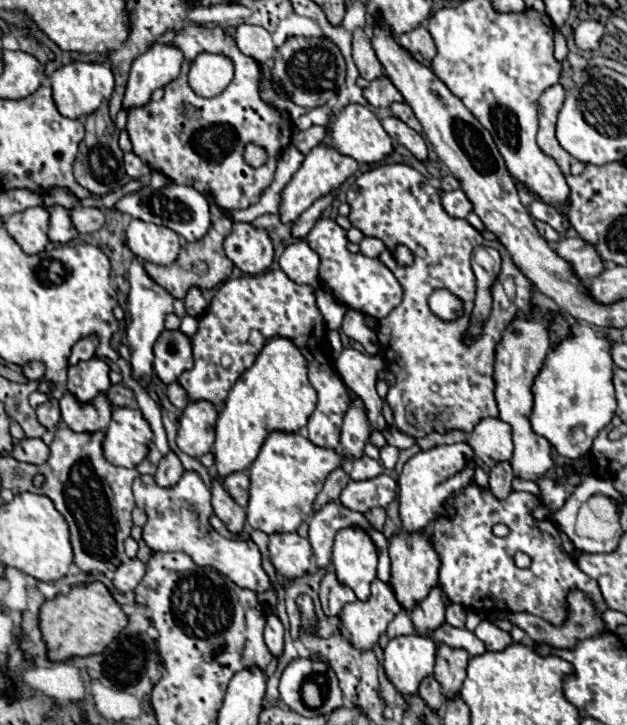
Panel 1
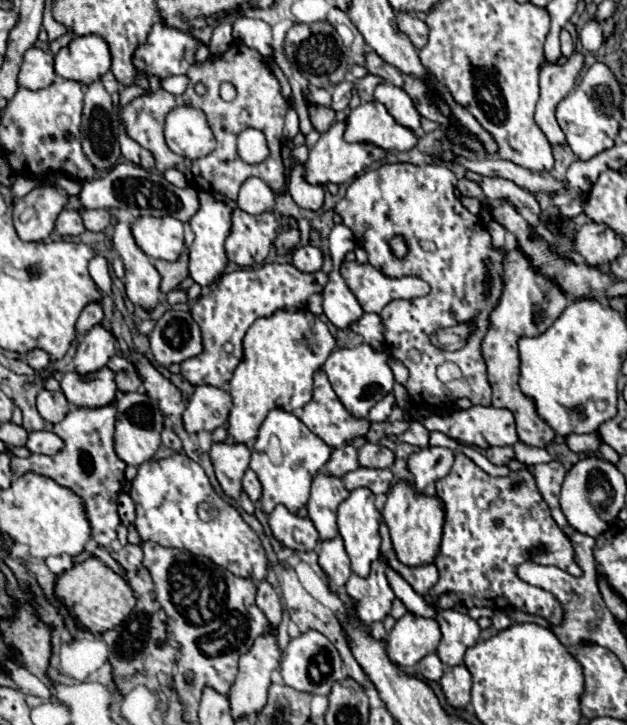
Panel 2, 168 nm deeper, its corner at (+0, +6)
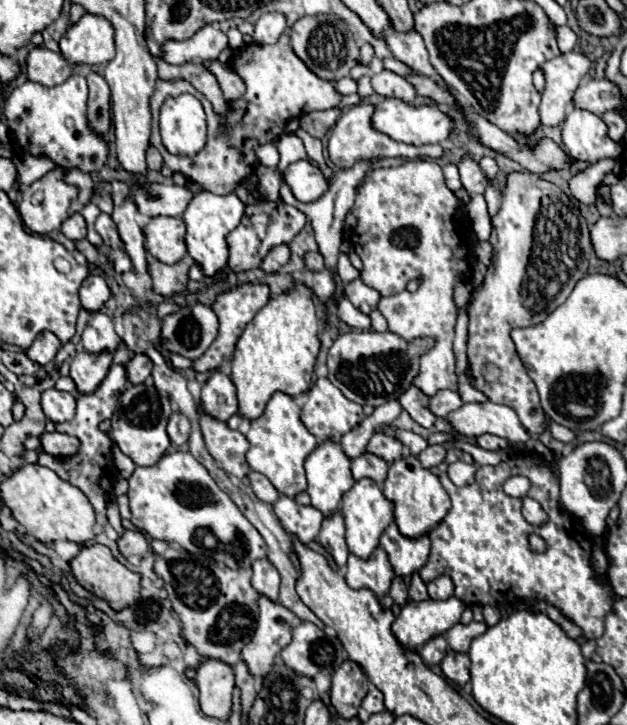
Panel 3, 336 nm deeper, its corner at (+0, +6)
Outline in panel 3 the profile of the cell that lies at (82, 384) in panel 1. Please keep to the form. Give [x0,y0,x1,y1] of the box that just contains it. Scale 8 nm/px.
[82,312,120,354]

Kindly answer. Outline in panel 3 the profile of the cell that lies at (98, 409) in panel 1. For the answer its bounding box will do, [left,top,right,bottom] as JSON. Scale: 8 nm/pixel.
[70,350,112,394]

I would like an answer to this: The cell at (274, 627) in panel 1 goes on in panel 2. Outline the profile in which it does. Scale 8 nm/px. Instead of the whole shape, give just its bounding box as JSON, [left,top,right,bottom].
[256,580,282,628]

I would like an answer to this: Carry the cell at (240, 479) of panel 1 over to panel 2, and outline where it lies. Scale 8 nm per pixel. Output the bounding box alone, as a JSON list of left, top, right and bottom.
[242,470,262,502]

